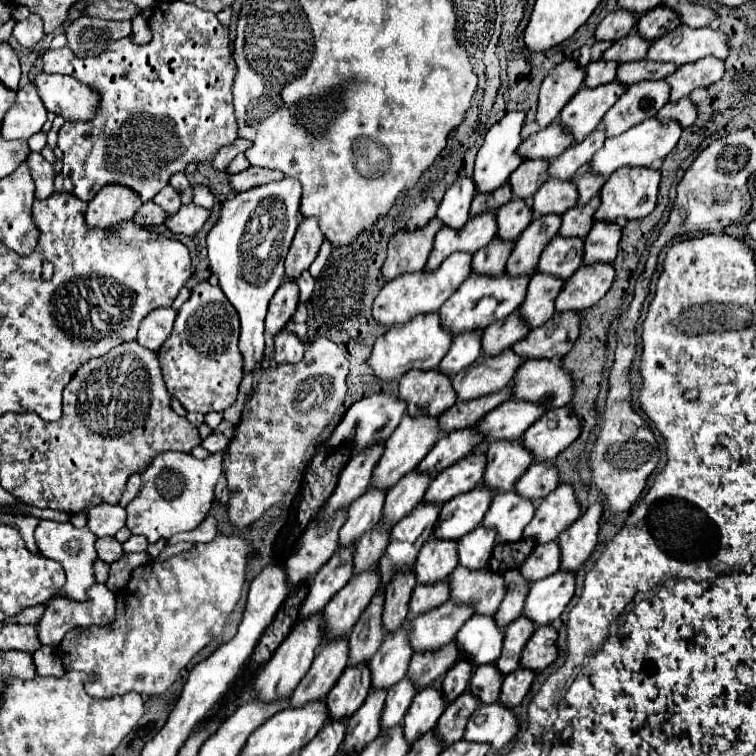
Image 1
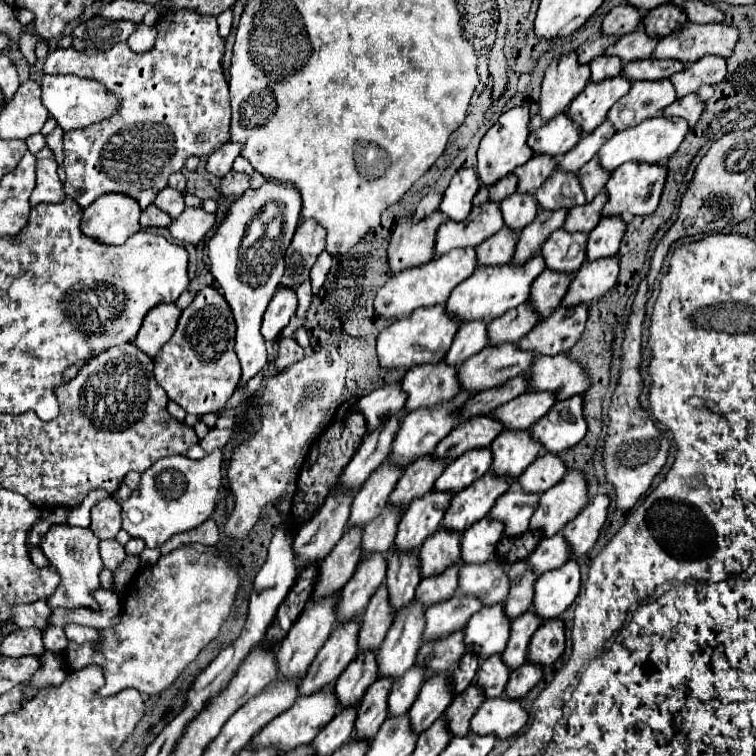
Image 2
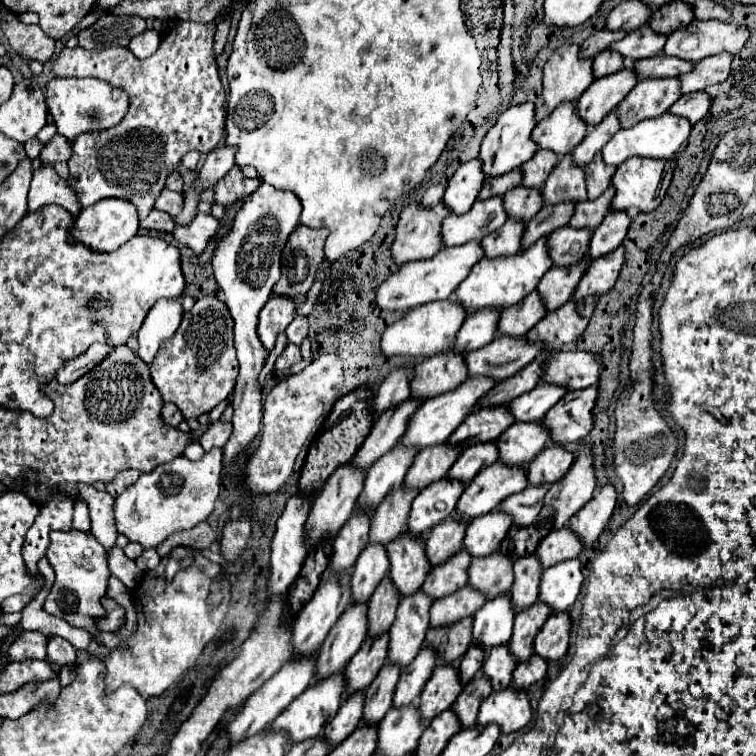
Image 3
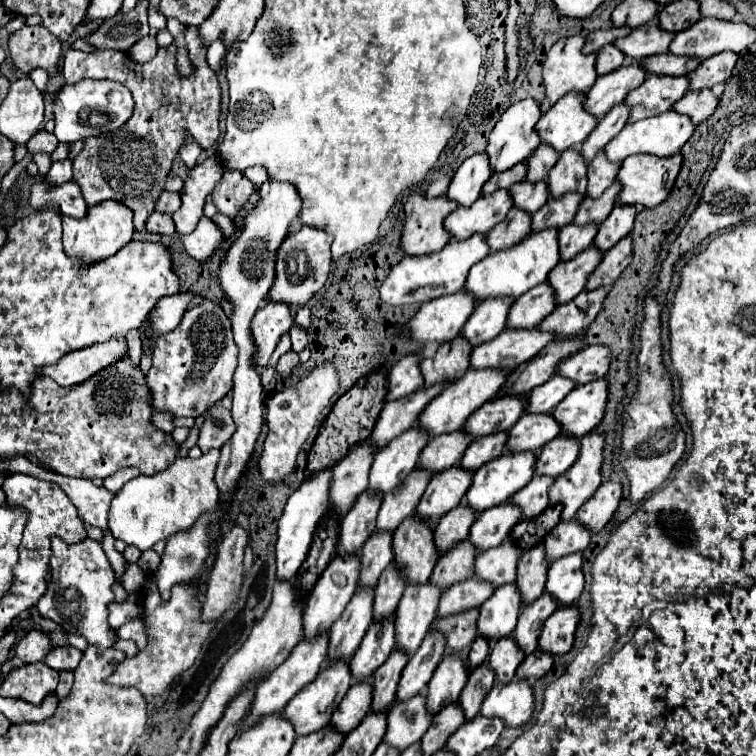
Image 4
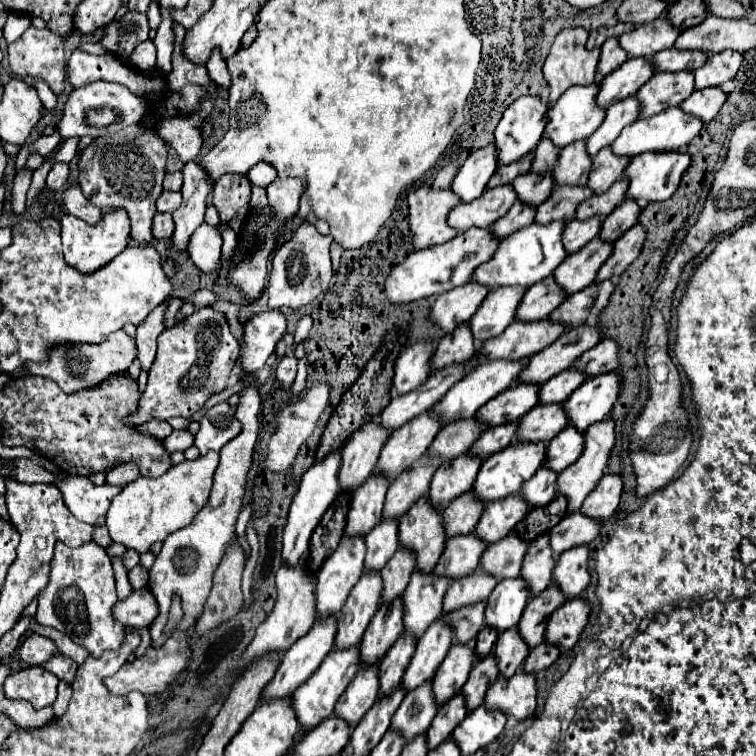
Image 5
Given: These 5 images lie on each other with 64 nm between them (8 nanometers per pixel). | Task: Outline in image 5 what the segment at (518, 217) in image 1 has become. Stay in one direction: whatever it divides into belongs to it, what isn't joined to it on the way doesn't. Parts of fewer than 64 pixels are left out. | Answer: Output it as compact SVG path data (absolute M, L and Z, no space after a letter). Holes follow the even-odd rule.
M528 172L528 174L520 174L516 180L514 180L514 190L518 194L518 200L522 202L528 202L532 206L540 206L548 194L552 192L554 188L554 178L552 178L552 172Z

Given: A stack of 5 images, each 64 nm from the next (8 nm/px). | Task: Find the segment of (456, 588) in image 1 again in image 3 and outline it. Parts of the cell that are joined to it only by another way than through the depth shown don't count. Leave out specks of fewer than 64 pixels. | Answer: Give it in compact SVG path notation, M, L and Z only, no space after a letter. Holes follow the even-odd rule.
M496 552L488 554L484 558L472 558L470 564L470 578L468 584L482 590L488 598L496 598L496 594L502 594L510 590L514 582L514 570L512 570L512 556Z

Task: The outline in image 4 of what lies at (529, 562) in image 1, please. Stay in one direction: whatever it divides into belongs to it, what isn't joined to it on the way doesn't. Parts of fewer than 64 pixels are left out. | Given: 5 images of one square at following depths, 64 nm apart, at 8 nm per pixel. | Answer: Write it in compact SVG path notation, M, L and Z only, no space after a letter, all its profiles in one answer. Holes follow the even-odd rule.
M576 520L560 522L560 526L554 526L544 538L546 554L550 562L554 562L556 558L562 558L566 554L582 552L588 546L590 538L592 538L592 532L586 530L586 526L582 526L580 522Z

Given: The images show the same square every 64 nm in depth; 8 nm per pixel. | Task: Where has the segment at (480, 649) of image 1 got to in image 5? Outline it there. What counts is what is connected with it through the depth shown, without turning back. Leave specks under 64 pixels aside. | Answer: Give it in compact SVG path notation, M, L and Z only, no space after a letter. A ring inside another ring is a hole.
M508 578L498 582L488 598L486 624L496 626L500 632L518 626L528 596L528 584L524 578Z

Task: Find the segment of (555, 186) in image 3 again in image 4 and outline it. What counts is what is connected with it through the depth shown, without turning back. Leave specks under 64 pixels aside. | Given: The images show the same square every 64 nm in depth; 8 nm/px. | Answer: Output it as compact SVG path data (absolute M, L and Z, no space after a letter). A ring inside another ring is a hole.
M576 148L564 150L560 154L560 160L550 170L548 188L554 198L566 192L586 194L586 160Z

